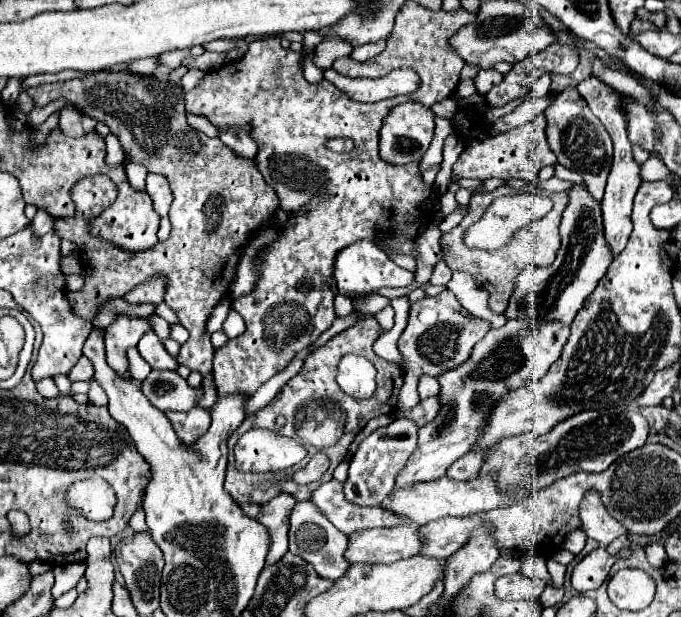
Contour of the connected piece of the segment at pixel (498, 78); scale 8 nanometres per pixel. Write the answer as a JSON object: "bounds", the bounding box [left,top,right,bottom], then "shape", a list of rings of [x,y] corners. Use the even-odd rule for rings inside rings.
{"bounds":[475,69,503,95],"shape":[[[483,69],[477,77],[475,77],[475,85],[477,85],[477,91],[481,93],[481,95],[485,95],[485,93],[489,93],[495,85],[499,85],[503,81],[503,75],[499,73],[499,71],[495,71],[495,69]]]}

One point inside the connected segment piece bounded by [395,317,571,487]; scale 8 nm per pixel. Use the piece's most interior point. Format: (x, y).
(522, 348)

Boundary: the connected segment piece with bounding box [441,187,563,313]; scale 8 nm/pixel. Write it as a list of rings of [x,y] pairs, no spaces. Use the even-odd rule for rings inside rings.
[[[497,187],[495,191],[481,191],[481,193],[473,193],[471,197],[471,203],[469,203],[469,213],[467,217],[455,227],[451,229],[449,233],[445,233],[441,237],[441,247],[449,247],[449,253],[443,251],[443,261],[447,263],[447,267],[451,267],[453,271],[467,271],[473,275],[473,279],[477,281],[477,285],[481,285],[483,289],[489,291],[489,307],[495,311],[495,313],[503,313],[507,309],[507,301],[513,293],[513,287],[515,287],[515,277],[519,275],[519,271],[523,271],[527,265],[533,265],[533,263],[545,263],[551,265],[559,247],[561,247],[561,235],[559,235],[559,223],[561,223],[561,215],[563,215],[563,193],[553,193],[553,209],[541,219],[541,221],[535,221],[533,225],[527,225],[525,229],[517,231],[515,237],[501,249],[497,251],[471,251],[467,247],[463,247],[463,231],[475,223],[475,219],[481,219],[483,211],[491,205],[491,201],[495,197],[501,197],[501,195],[507,195],[509,191],[505,187]]]

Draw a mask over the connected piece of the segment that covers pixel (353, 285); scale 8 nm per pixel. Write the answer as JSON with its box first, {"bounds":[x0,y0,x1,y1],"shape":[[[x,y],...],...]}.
{"bounds":[335,239,415,303],"shape":[[[365,239],[365,241],[359,241],[359,243],[339,251],[339,255],[335,259],[335,281],[337,281],[339,295],[345,295],[353,303],[357,303],[357,301],[367,299],[381,287],[407,287],[407,285],[415,283],[415,275],[409,273],[407,269],[395,265],[385,255],[385,251],[381,251],[371,241]]]}

